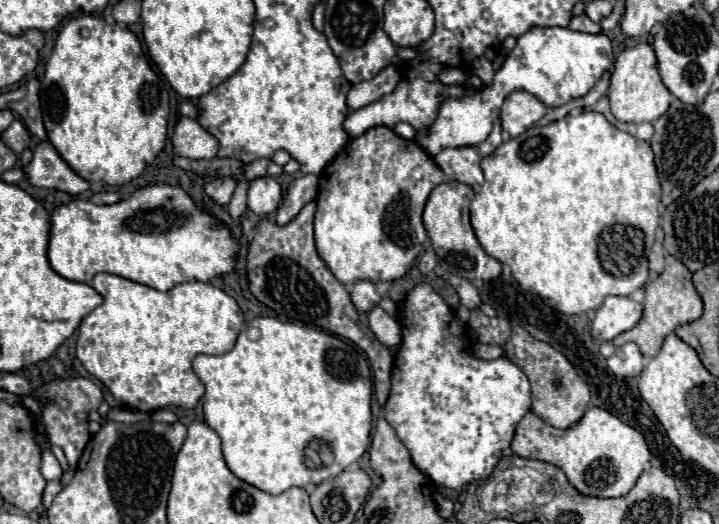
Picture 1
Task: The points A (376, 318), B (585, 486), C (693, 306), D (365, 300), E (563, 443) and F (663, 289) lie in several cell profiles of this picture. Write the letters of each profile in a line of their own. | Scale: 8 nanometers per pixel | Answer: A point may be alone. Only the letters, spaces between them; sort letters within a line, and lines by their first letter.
A
B E
C F
D

